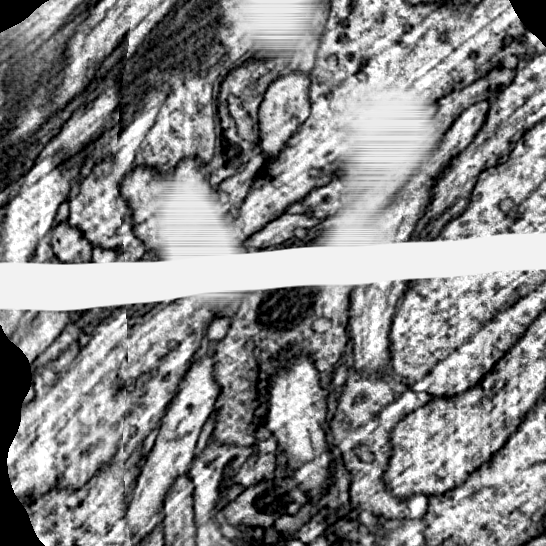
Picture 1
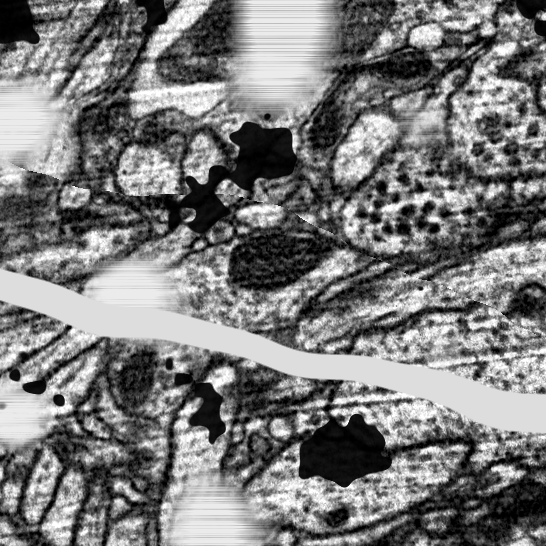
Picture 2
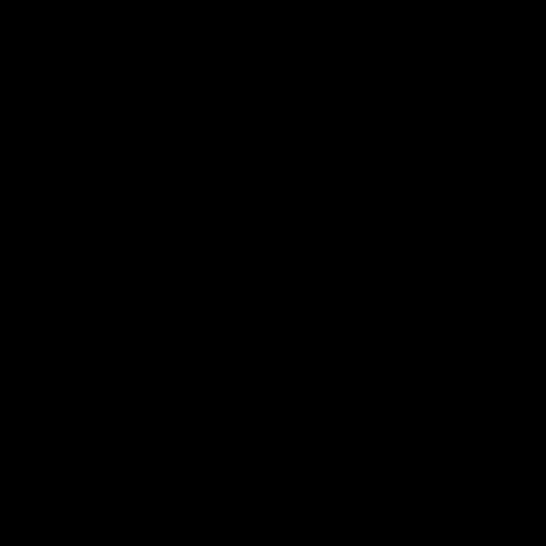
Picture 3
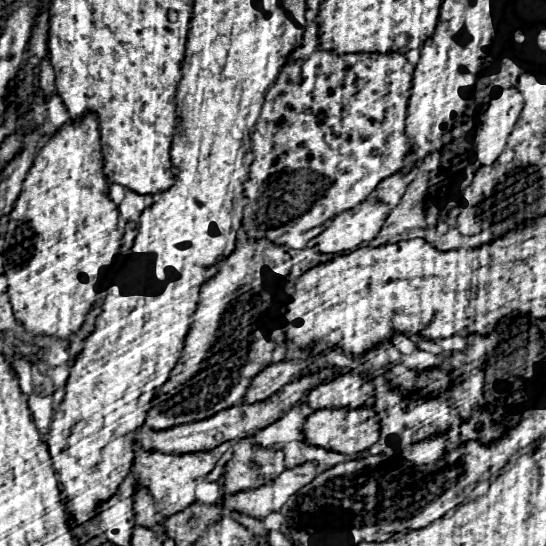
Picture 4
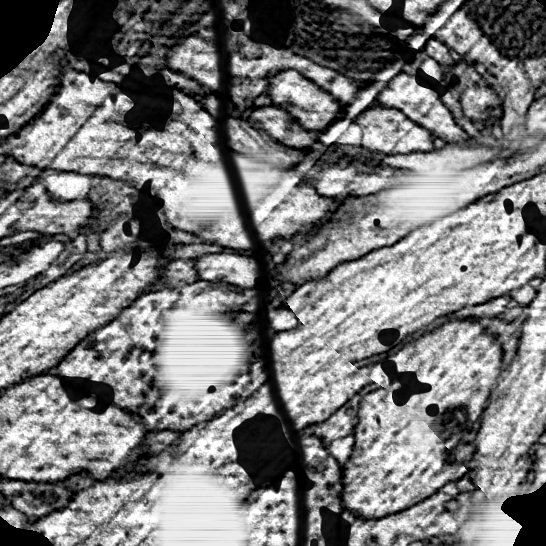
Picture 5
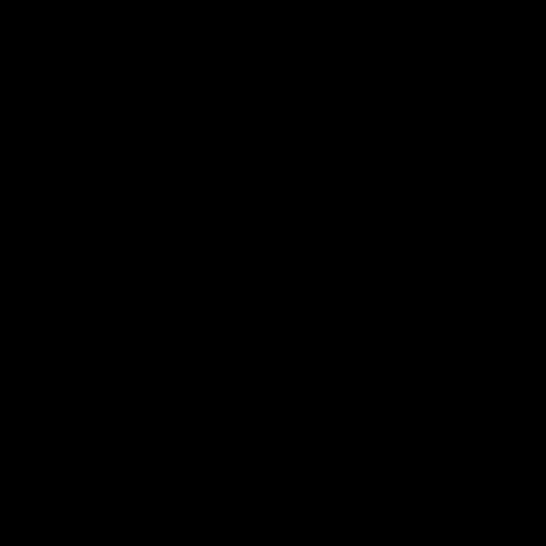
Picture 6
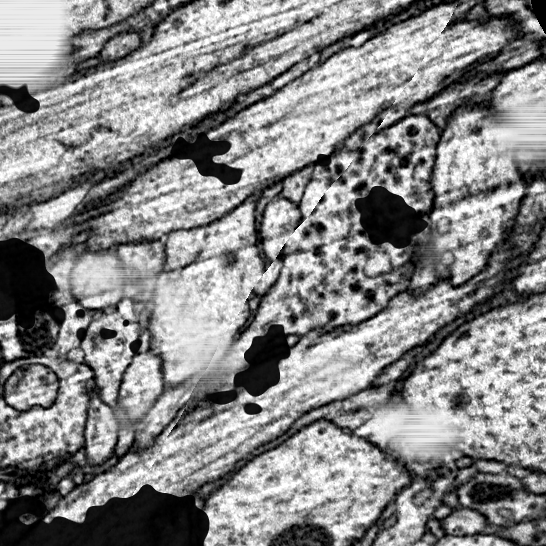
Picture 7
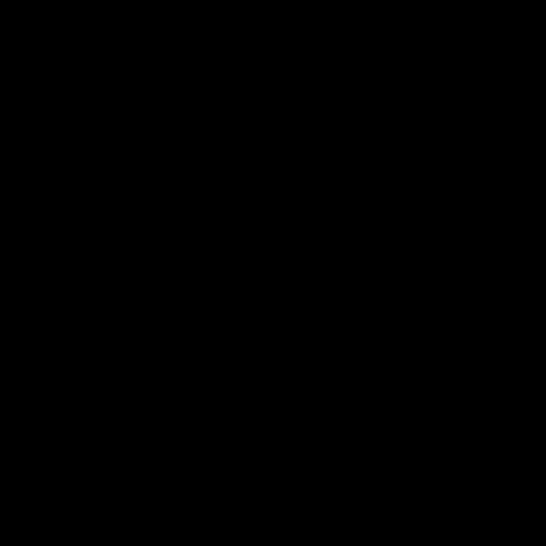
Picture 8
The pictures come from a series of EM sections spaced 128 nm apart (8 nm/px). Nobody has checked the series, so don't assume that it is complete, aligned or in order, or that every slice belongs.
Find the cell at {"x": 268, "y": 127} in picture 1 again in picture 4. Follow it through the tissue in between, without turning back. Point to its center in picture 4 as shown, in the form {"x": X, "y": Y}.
{"x": 355, "y": 227}

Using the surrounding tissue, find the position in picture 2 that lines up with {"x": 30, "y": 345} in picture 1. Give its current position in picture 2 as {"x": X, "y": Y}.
{"x": 17, "y": 189}

